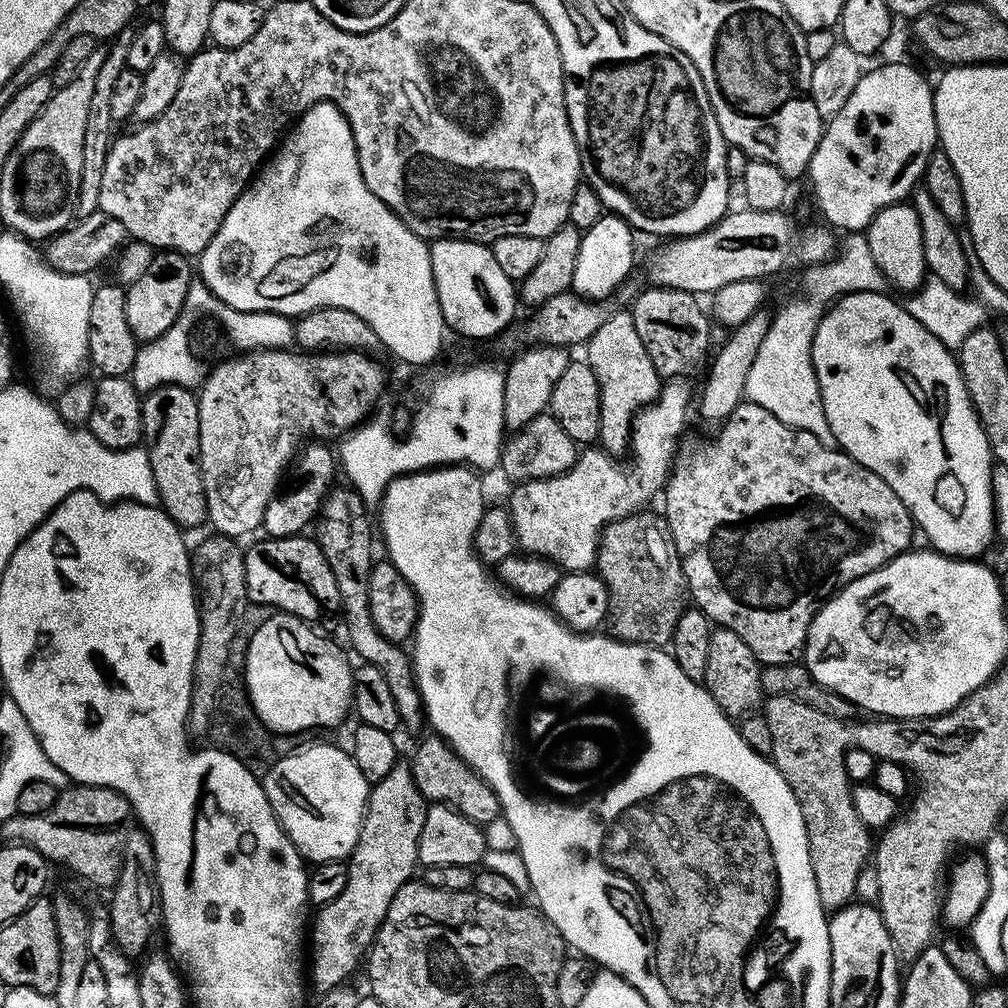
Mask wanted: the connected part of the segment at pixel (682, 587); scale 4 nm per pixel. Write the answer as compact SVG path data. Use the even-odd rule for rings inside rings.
M648 511L633 512L632 515L615 520L604 528L594 568L608 588L608 614L613 632L611 635L626 644L664 646L671 641L682 614L690 607L690 593L684 573L684 561L676 549L667 519L663 515L655 516Z

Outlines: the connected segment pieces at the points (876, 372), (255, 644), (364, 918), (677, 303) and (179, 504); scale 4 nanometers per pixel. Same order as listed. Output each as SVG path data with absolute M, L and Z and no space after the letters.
M881 291L850 293L841 296L821 318L817 332L814 334L812 361L818 378L818 386L822 394L822 406L826 410L828 425L834 434L837 445L843 451L853 456L857 462L869 468L874 474L878 474L878 478L882 478L882 482L886 482L886 486L890 486L894 490L894 494L898 494L898 498L902 498L902 502L908 507L908 513L918 525L919 531L921 528L928 535L928 540L932 543L929 545L935 551L957 558L983 557L980 555L991 546L992 534L994 538L994 533L997 531L996 505L992 494L994 457L988 446L988 435L984 433L980 415L976 413L976 407L972 405L972 399L968 396L968 387L964 385L964 378L960 374L957 357L945 344L938 342L938 338L934 338L934 334L930 334L930 330L926 330L926 326L922 326L922 322L913 318L901 301L899 304L898 301L891 300L886 295Z
M274 614L248 640L248 653L244 659L244 681L248 683L248 699L258 719L277 734L301 734L307 728L332 728L344 720L352 703L353 665L348 665L349 653L327 640L311 623L289 616Z
M396 763L394 770L390 770L386 778L375 781L369 787L368 805L364 808L364 821L360 827L358 842L346 860L346 886L342 889L342 894L334 898L334 902L319 905L317 912L320 913L317 914L316 921L314 916L310 924L310 984L311 987L312 984L316 987L317 993L345 983L349 979L348 975L359 964L361 967L375 941L376 931L386 918L386 910L390 910L390 902L394 902L394 894L398 894L402 885L413 879L412 871L418 868L418 842L422 838L422 826L426 822L429 807L429 801L425 800L414 782L411 763Z
M648 286L630 305L634 330L638 330L638 338L642 338L642 346L646 346L650 362L654 362L654 370L658 370L658 374L665 381L688 378L684 376L692 376L695 372L702 371L704 363L705 368L709 363L708 320L696 300L699 299L691 292Z
M165 384L151 389L140 405L144 427L142 440L150 458L150 470L154 470L154 486L160 495L159 507L184 530L198 527L210 516L204 475L200 469L200 401L188 391L187 387L178 384Z

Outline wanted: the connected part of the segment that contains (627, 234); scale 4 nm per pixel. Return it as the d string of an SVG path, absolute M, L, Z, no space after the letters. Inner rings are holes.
M605 214L586 229L583 229L578 246L577 261L571 291L585 300L601 300L611 296L616 289L629 279L632 268L633 229L620 216Z

